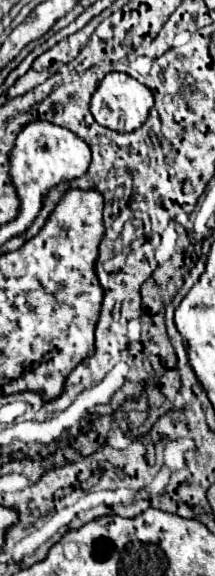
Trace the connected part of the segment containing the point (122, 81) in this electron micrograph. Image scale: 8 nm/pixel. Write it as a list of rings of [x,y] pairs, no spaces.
[[[108,72],[100,80],[100,84],[94,90],[92,100],[90,100],[90,112],[92,112],[94,120],[100,126],[106,126],[106,128],[122,132],[122,134],[140,128],[146,122],[148,112],[150,112],[152,106],[154,106],[154,94],[152,94],[152,90],[148,86],[140,84],[130,74],[124,74],[124,72]]]

